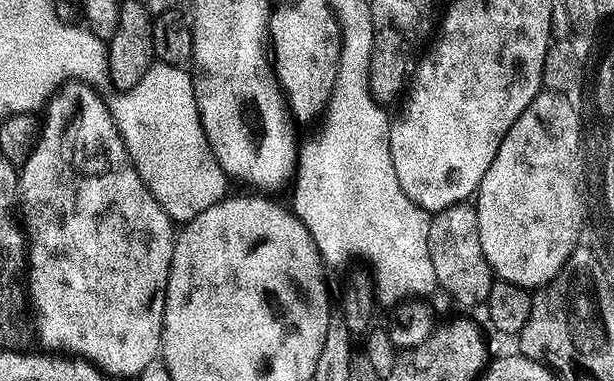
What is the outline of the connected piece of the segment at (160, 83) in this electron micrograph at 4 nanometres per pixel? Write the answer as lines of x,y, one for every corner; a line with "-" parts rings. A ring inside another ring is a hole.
153,62
152,68
145,73
142,81
138,81
138,85
134,85
134,89
113,94
113,99
107,100
122,141
128,146
132,164
138,169
138,177
142,177
146,189
150,189
158,205
166,209
176,225
189,223
194,217
198,217
198,213
210,209
210,205
218,205
218,201
225,199
230,191
230,177
222,169
222,165
218,165
210,149
210,141
206,141
206,133
200,124
193,76
186,72
184,67

